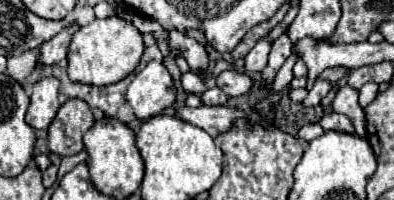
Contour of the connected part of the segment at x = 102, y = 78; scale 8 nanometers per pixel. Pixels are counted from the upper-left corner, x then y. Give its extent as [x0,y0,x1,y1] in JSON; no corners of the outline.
[68,18,144,86]

